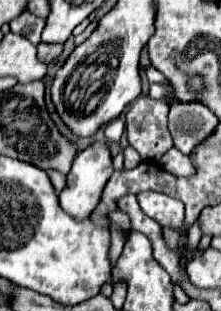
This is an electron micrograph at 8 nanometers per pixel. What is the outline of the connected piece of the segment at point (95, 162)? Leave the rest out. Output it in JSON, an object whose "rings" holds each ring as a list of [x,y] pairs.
{"rings":[[[93,144],[89,146],[87,150],[79,152],[73,160],[73,166],[67,174],[67,184],[65,188],[59,192],[59,204],[61,208],[73,216],[75,220],[85,220],[91,216],[91,212],[97,208],[99,200],[101,200],[101,194],[103,194],[103,188],[109,180],[109,176],[113,174],[113,164],[111,164],[111,154],[109,154],[109,148],[107,144]]]}

